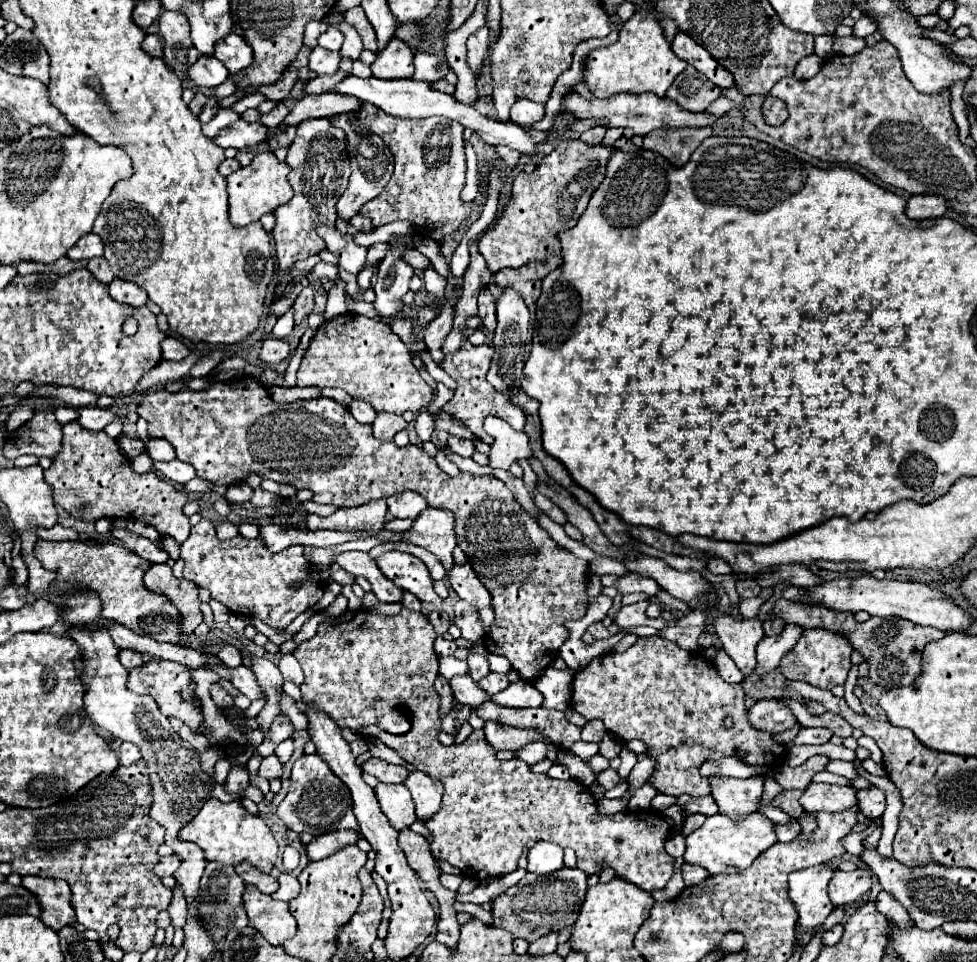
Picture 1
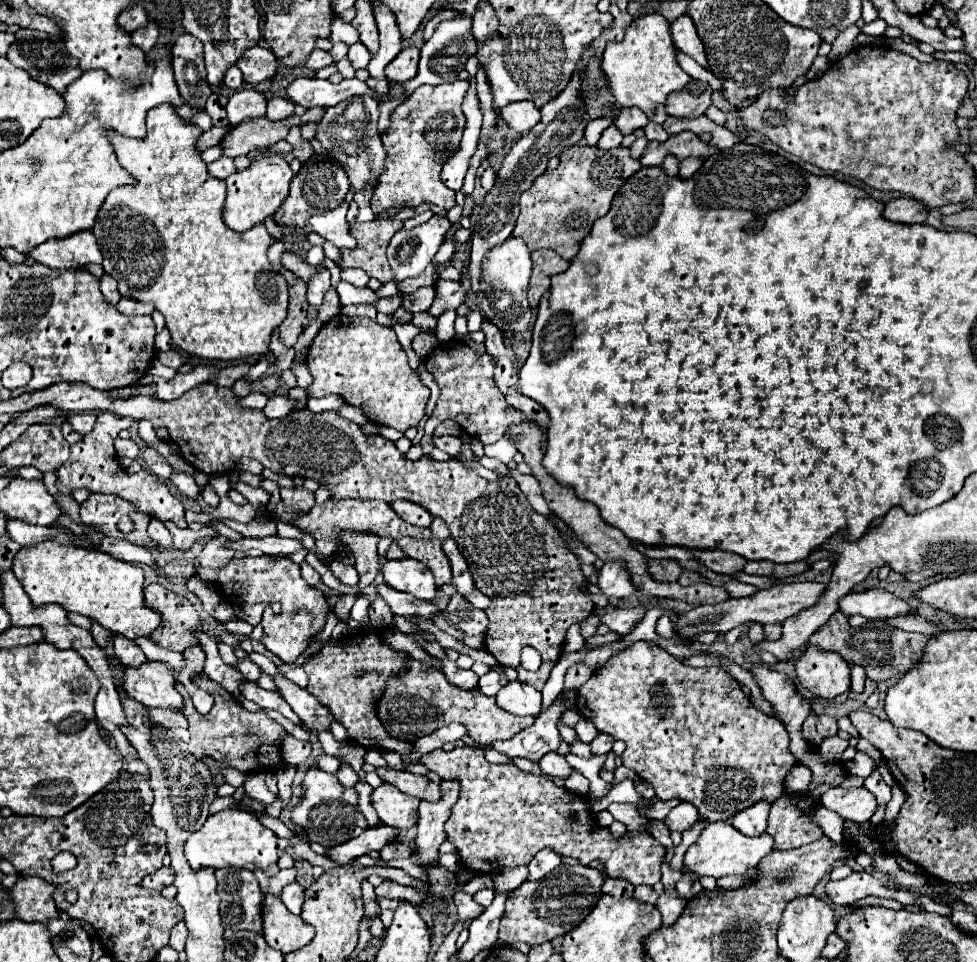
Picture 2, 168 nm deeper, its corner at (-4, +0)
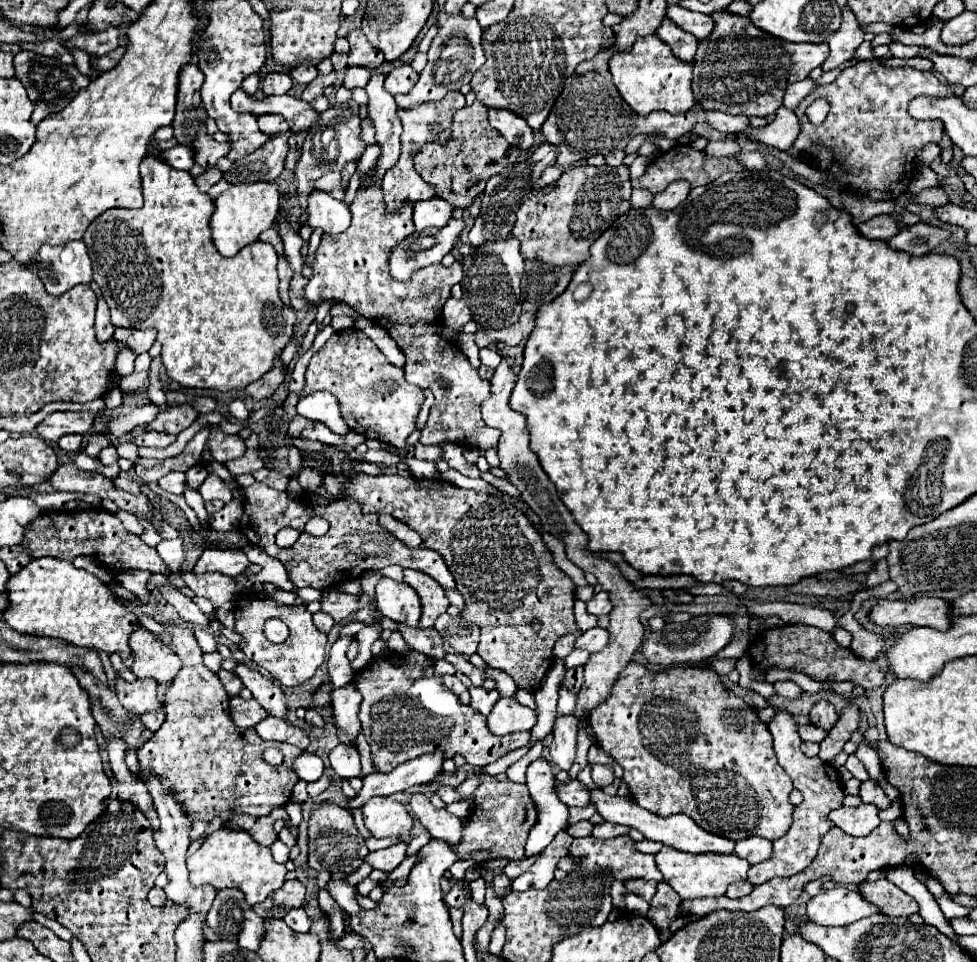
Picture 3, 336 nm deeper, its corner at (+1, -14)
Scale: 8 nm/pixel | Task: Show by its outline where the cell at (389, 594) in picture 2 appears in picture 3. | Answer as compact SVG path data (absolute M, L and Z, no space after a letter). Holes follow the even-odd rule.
M398 624L398 632L404 636L412 650L422 652L434 660L444 658L446 652L442 648L442 636L436 628L412 628L406 624Z

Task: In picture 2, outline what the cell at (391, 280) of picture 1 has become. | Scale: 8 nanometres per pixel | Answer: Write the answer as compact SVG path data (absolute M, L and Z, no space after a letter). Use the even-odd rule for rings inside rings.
M435 214L431 220L411 230L399 230L387 246L387 260L395 274L395 282L421 274L447 238L451 226L453 224L445 216Z

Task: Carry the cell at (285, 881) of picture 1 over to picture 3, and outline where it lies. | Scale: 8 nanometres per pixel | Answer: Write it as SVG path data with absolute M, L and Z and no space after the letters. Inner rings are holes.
M292 908L286 916L284 922L294 930L294 932L308 932L310 928L310 918L306 916L306 912L302 908Z

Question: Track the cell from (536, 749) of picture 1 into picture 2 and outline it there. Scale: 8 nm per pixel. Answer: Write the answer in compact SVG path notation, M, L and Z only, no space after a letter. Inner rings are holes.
M549 752L547 756L543 756L541 762L539 762L539 766L541 766L543 774L553 776L553 778L563 778L563 780L569 778L571 772L573 772L573 768L567 764L565 756L561 756L557 752Z

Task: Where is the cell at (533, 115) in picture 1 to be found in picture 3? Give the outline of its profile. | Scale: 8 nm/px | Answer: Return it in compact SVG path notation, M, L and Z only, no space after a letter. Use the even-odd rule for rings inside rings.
M490 110L488 120L512 146L528 150L534 144L534 132L524 118L510 114L508 110Z

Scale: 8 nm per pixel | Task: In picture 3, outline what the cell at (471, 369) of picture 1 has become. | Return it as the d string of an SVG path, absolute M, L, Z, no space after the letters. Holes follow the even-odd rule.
M378 66L372 72L370 82L366 84L368 92L368 116L376 126L376 142L382 148L382 156L374 170L374 186L366 190L358 190L350 212L352 224L348 230L334 238L322 238L322 244L316 252L316 262L312 266L314 274L304 290L306 298L318 306L324 300L346 302L354 306L360 314L370 320L376 320L380 326L388 330L400 350L406 354L404 376L410 384L420 384L422 388L430 388L436 404L430 410L428 422L422 428L420 442L422 444L442 444L442 442L456 442L462 448L480 448L488 450L498 444L500 432L484 424L480 416L480 404L490 396L490 382L482 380L478 370L468 362L468 358L448 340L438 336L440 316L436 308L442 308L444 302L450 298L450 288L462 280L462 264L454 262L450 268L442 264L426 266L414 272L410 282L396 282L390 278L386 270L388 252L402 242L406 236L414 232L412 222L412 206L404 206L396 214L386 214L382 192L380 192L380 178L382 174L392 168L400 156L400 134L402 124L398 118L398 106L384 90L384 66ZM436 376L442 376L448 386L440 388Z

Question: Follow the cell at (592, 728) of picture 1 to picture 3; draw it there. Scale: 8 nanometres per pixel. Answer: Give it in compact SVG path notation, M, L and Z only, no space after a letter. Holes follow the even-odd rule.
M592 764L592 780L604 788L610 786L614 782L614 770L612 766L604 766L604 764Z

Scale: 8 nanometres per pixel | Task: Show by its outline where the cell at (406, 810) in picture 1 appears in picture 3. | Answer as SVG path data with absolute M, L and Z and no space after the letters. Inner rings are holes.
M370 798L362 812L366 828L374 838L398 838L412 828L412 816L408 810L390 798Z

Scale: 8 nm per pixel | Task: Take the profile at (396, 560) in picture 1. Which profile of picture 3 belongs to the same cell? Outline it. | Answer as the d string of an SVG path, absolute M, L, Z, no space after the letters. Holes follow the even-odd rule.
M380 578L376 586L378 610L394 622L404 622L408 626L418 626L422 606L416 590L406 582L396 582L392 578Z

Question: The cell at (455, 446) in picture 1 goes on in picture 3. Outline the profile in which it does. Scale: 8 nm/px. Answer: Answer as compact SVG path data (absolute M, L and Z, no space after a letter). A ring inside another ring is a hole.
M416 444L414 446L414 456L420 460L428 460L428 462L438 462L442 458L442 448L440 446L424 446L424 444Z

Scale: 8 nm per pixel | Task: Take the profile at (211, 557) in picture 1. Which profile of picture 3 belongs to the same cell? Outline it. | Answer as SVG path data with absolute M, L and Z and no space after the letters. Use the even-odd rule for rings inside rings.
M242 594L242 596L238 596L238 600L234 604L234 616L236 616L234 630L244 636L244 642L240 644L240 650L256 666L268 670L278 684L282 684L282 686L302 684L304 680L314 676L314 672L322 664L324 648L326 648L326 634L320 632L314 626L312 614L306 610L304 604L284 606L284 604L278 604L272 598L254 598L254 600L250 600L250 594ZM268 618L280 618L290 628L290 636L286 638L284 644L272 644L270 640L266 640L264 622Z

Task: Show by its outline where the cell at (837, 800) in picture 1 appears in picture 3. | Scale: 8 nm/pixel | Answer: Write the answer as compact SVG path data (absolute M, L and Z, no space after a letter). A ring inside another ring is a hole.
M860 804L856 808L842 806L832 810L828 818L850 836L868 836L880 824L878 808L870 804Z

